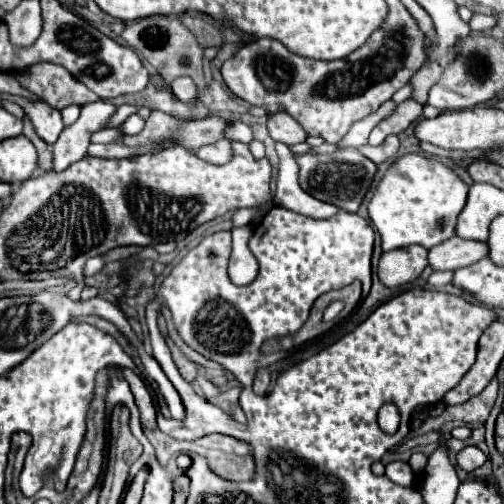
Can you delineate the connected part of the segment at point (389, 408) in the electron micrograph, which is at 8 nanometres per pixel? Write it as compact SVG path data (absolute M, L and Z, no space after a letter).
M393 403L383 405L378 413L378 424L388 434L396 432L400 423L400 415Z

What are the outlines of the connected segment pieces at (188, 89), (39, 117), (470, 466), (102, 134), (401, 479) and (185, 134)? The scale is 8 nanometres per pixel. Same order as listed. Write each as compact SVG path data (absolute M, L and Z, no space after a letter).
M178 77L178 79L174 79L170 89L172 89L172 93L182 103L192 103L196 99L196 95L194 95L194 81L190 77Z
M6 95L4 99L14 101L14 103L18 103L24 109L24 113L30 119L36 135L42 141L46 141L48 145L52 145L58 139L58 135L62 133L64 123L62 123L60 111L50 107L48 103L32 101L32 99L26 99L26 97L12 97L12 95Z
M466 447L457 454L457 465L467 473L475 471L486 461L488 461L488 457L478 447Z
M112 127L112 129L96 131L90 141L92 141L92 143L116 143L116 141L120 141L122 137L124 137L122 129L120 129L120 127Z
M402 461L388 463L386 465L386 475L398 485L410 485L414 481L414 471L410 469L410 465L406 465Z
M152 111L146 119L146 127L138 135L126 137L124 143L128 147L138 147L146 143L164 143L166 139L174 139L176 145L196 151L202 145L222 139L224 127L226 121L222 117L180 119L164 111Z

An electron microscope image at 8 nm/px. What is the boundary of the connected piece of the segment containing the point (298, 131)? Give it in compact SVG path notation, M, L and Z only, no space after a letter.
M274 113L274 115L268 115L268 121L266 121L266 127L268 127L268 133L274 141L280 141L284 145L294 145L294 143L302 143L306 141L306 131L294 121L290 119L288 113Z

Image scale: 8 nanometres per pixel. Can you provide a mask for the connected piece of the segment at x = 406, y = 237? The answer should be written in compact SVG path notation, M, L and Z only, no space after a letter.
M422 155L400 157L378 183L368 213L382 239L382 251L392 251L410 245L432 249L434 245L454 237L456 217L464 209L468 185L464 185L452 169L426 159Z

